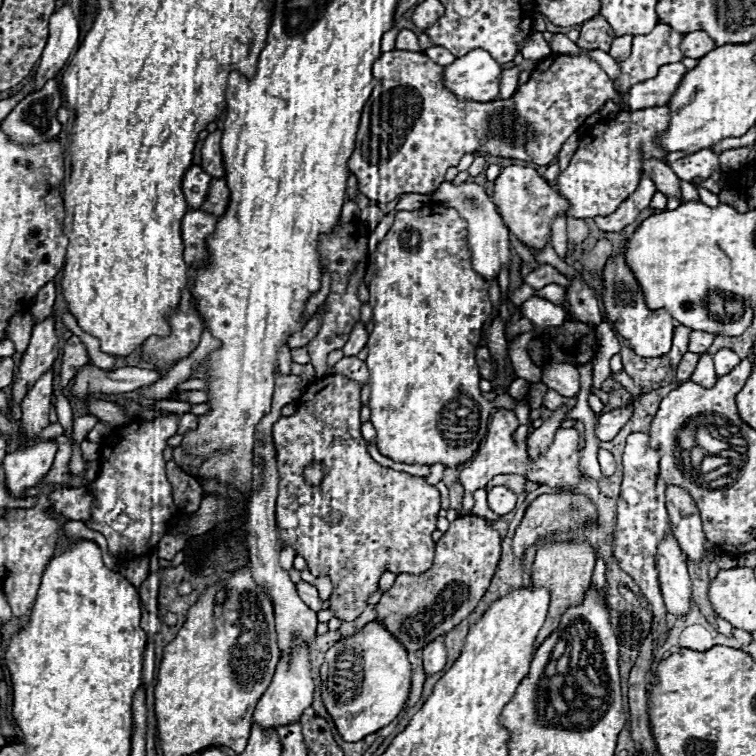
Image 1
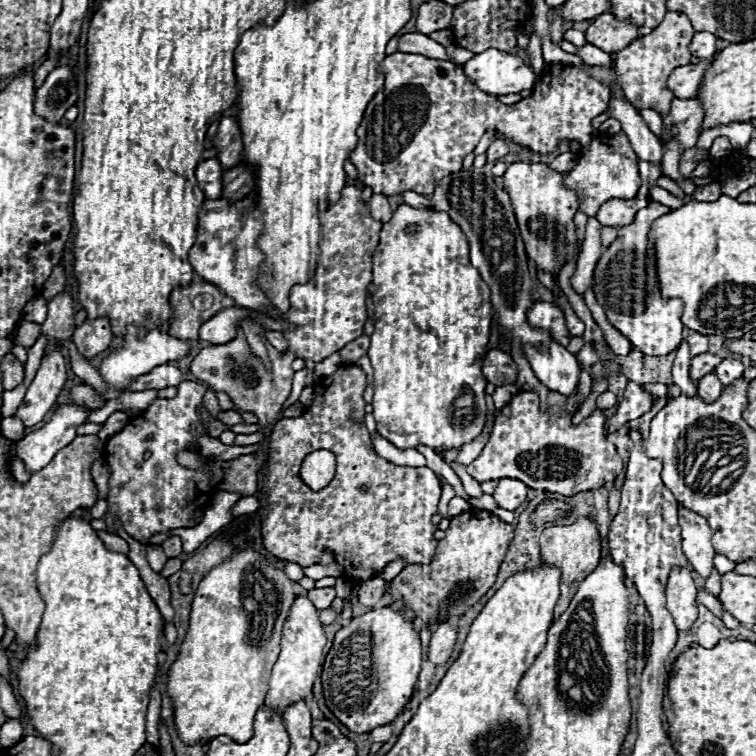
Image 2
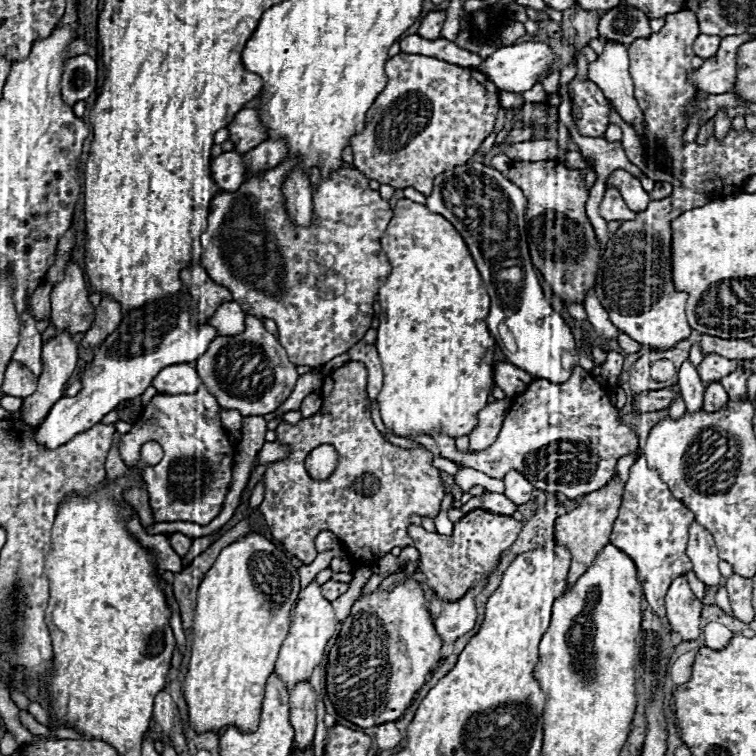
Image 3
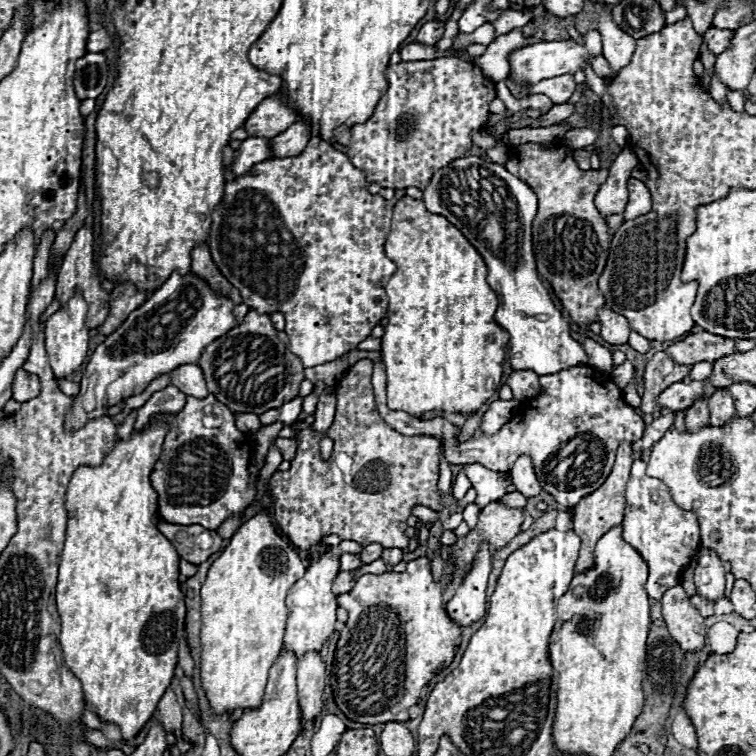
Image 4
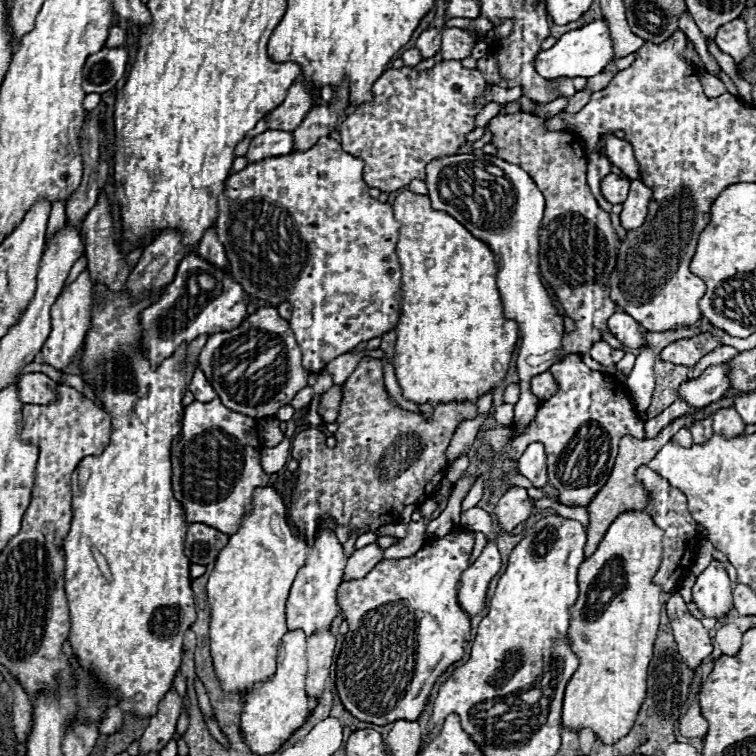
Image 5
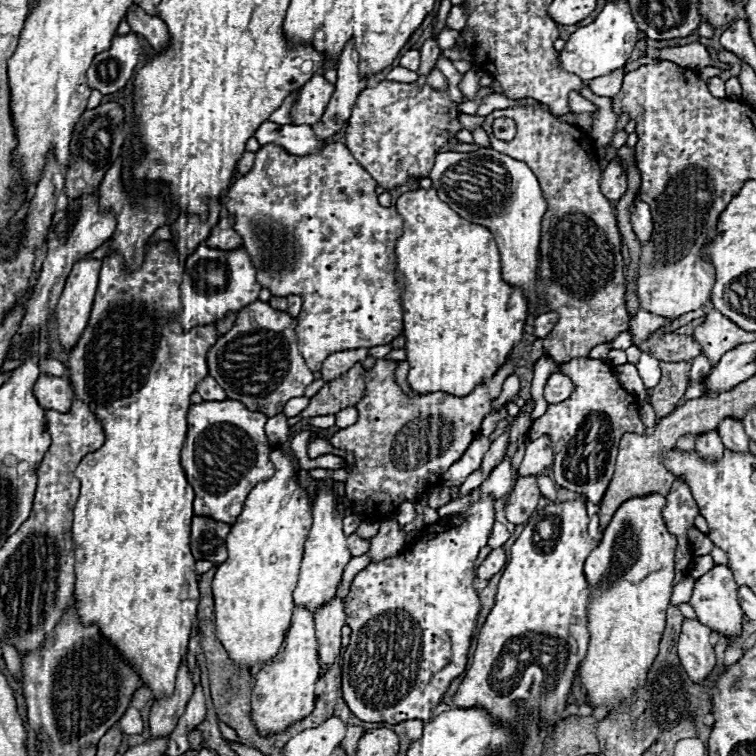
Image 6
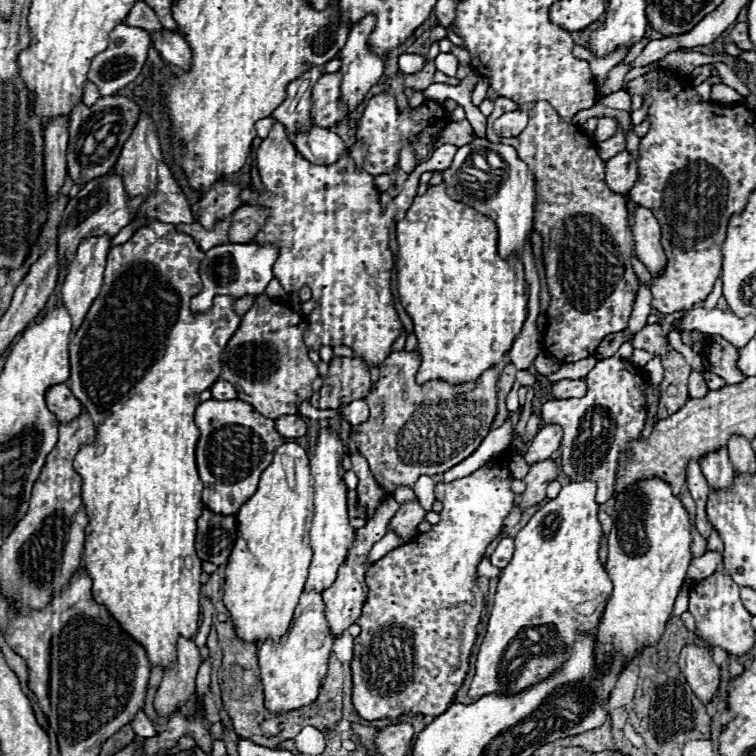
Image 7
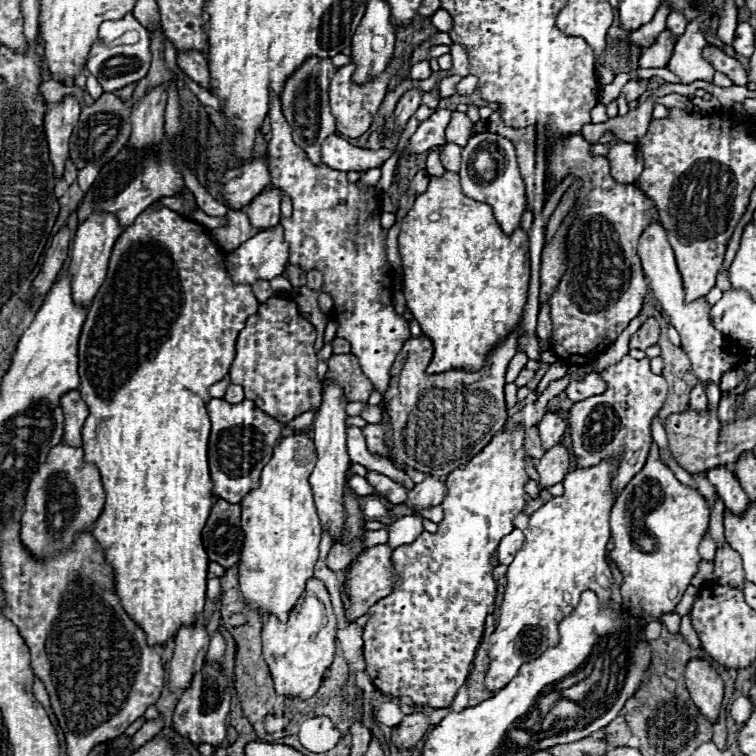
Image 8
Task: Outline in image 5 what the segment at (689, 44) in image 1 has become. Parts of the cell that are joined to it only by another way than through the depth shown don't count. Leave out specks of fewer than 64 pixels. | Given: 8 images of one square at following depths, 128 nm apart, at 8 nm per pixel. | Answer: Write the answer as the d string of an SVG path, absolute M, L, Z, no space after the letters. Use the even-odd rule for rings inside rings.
M736 18L728 24L722 24L714 36L714 42L724 54L730 54L736 62L742 62L750 54L750 44L746 38L744 20Z

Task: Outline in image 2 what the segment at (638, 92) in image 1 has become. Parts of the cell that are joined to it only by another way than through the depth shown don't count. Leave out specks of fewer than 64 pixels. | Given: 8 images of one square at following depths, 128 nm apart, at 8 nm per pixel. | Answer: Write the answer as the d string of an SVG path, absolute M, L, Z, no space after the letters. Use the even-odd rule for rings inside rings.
M706 58L700 64L688 64L688 66L674 68L674 72L666 80L666 88L670 88L670 92L674 92L676 98L678 96L694 98L700 82L702 82L702 76L704 76L704 72L712 60L714 58Z

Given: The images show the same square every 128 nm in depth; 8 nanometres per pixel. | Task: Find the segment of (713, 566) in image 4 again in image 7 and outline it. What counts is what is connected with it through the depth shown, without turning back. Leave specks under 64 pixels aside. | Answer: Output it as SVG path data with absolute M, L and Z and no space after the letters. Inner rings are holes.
M716 570L712 576L692 586L688 610L696 618L698 636L708 646L720 646L734 656L744 656L754 646L754 628L750 624L752 614L740 602L740 586L724 570Z

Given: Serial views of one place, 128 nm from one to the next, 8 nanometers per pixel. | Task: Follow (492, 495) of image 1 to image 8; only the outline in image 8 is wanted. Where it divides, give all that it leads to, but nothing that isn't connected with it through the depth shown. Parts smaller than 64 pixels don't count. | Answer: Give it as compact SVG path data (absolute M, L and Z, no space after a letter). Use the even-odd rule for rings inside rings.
M546 414L540 422L540 440L542 440L542 450L550 450L552 446L562 442L562 436L566 432L566 420L560 418L558 414Z

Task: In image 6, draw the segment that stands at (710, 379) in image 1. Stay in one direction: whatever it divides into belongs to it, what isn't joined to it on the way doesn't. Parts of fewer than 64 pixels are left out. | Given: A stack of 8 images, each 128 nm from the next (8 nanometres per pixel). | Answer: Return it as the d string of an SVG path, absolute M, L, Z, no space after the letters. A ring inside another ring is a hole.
M734 418L722 420L718 424L718 434L726 448L730 448L734 452L748 452L748 436L746 436L740 420L734 420Z

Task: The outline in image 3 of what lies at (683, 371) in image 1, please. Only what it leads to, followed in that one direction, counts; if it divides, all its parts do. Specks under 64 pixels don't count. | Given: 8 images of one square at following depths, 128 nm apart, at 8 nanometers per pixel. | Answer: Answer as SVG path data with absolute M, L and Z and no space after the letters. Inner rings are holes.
M706 354L698 366L698 374L704 382L714 382L714 380L724 378L726 374L730 374L736 368L742 368L738 360L728 360L718 354Z

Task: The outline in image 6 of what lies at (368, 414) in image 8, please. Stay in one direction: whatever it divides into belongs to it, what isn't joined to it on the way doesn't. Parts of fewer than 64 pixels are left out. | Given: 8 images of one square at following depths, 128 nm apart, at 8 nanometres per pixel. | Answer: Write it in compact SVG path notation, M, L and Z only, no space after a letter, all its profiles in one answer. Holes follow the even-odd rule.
M354 406L344 408L344 410L340 410L340 412L336 414L336 426L338 426L338 428L346 428L346 426L354 424L356 418L358 418L358 412L356 412Z

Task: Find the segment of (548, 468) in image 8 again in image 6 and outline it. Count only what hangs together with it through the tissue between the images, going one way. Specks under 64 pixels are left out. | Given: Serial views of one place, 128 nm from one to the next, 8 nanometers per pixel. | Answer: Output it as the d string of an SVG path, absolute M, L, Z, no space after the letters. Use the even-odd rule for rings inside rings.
M524 476L518 478L512 492L508 494L506 502L506 516L512 524L524 524L536 510L536 504L540 500L540 490L536 486L536 476Z

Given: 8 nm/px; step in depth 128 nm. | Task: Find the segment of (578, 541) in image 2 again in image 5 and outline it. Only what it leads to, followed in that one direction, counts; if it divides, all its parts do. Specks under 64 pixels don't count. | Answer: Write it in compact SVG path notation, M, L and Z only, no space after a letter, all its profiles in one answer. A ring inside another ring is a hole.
M728 396L728 398L722 398L722 400L718 400L718 402L708 404L708 406L704 406L704 408L698 408L694 414L682 416L682 418L674 420L672 424L668 424L656 438L650 438L650 440L636 440L636 438L632 438L632 436L624 436L624 438L620 440L620 452L618 452L618 458L616 458L616 464L614 464L614 468L612 468L612 474L610 474L608 482L598 490L598 494L596 494L596 496L592 498L592 502L586 506L586 508L588 508L588 516L590 516L590 524L588 524L588 528L586 528L584 558L590 558L590 556L594 554L594 550L598 548L598 544L600 544L600 540L602 540L602 536L606 534L606 528L616 520L616 516L620 516L622 512L642 510L642 508L648 504L648 494L646 494L646 490L644 490L642 484L636 482L636 478L634 478L636 468L642 466L642 464L646 464L646 462L650 462L650 460L656 456L658 448L662 448L662 444L666 444L666 442L674 436L674 432L678 432L678 428L690 426L694 420L706 418L706 416L714 414L714 412L720 410L720 408L732 406L732 404L734 404L732 400L734 400L734 398Z

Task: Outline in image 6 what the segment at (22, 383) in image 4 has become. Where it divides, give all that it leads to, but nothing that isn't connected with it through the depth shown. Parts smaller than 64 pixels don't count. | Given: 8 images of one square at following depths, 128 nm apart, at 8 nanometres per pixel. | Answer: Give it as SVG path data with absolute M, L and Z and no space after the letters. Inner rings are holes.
M42 374L34 384L34 396L42 408L68 412L74 392L72 392L72 386L66 378Z

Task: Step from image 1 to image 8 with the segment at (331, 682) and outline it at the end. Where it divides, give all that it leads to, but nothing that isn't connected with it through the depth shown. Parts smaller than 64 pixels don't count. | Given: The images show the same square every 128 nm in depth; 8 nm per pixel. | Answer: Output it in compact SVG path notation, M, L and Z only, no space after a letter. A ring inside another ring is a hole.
M514 430L514 432L500 432L498 436L494 436L494 440L478 454L474 456L464 468L456 468L454 472L448 474L446 478L446 496L442 500L442 508L444 508L444 520L438 522L438 532L430 534L430 532L422 532L412 544L404 544L398 546L392 552L392 568L396 570L398 578L394 582L394 588L388 596L384 596L382 600L378 600L370 610L368 610L368 622L364 626L364 660L366 660L366 674L370 676L372 684L376 686L376 690L384 696L394 696L394 698L402 698L408 696L412 700L414 706L428 706L428 708L450 708L450 704L454 702L456 692L460 690L460 686L466 682L468 678L468 666L474 658L474 652L482 640L482 632L484 632L484 620L486 616L492 612L492 604L494 604L494 596L496 596L496 580L492 578L492 564L490 558L494 554L494 550L498 548L502 536L506 536L506 532L512 532L512 520L516 514L520 514L526 506L524 502L524 484L530 480L526 474L526 464L528 464L530 456L524 450L524 430Z

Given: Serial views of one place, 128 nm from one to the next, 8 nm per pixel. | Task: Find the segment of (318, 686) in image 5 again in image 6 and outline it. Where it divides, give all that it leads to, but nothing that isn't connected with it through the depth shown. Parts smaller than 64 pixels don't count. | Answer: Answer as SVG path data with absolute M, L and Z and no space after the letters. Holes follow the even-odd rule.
M334 598L332 602L324 604L314 614L320 674L324 674L340 654L340 628L344 626L344 622L346 622L346 612L340 598Z

